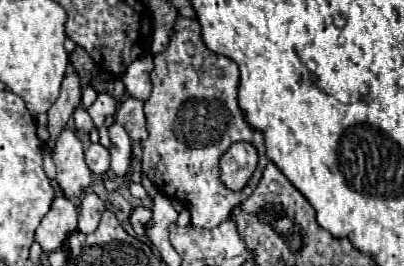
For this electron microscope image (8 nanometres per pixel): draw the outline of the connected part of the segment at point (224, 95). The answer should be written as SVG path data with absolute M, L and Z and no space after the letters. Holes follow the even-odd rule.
M178 16L168 48L154 56L152 94L144 102L144 114L146 114L148 134L150 136L142 142L142 148L144 148L142 170L162 194L166 194L168 198L180 200L190 210L194 226L216 228L220 222L228 220L232 216L232 210L236 206L240 206L240 202L250 198L250 194L256 190L256 186L258 186L258 182L262 178L264 166L270 162L266 152L264 152L264 148L266 148L264 136L260 132L252 130L244 122L242 110L238 108L238 66L230 58L218 56L218 54L210 52L208 48L204 48L202 38L200 38L198 20ZM242 140L252 142L258 148L260 162L258 162L258 168L256 168L254 176L250 178L248 186L244 190L240 190L240 192L230 192L220 182L218 160L230 148L232 142L242 142Z

